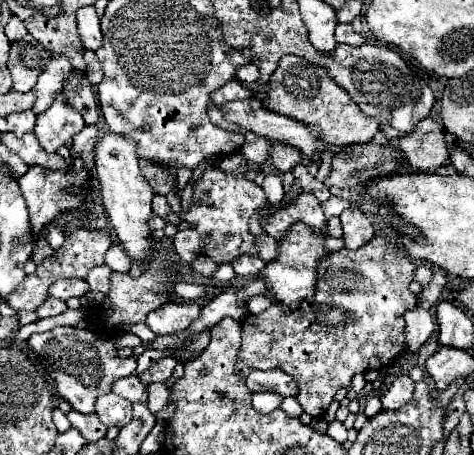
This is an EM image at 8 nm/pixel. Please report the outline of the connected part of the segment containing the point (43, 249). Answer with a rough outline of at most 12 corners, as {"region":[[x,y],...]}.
{"region":[[38,237],[32,261],[38,265],[56,251],[44,237]]}

